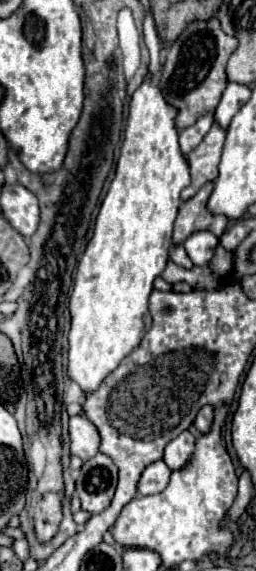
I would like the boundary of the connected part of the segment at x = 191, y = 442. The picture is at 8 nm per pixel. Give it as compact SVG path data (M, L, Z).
M185 430L183 434L179 434L177 438L173 438L173 440L165 446L165 454L163 454L165 464L167 464L171 470L181 468L181 466L191 458L193 446L195 446L195 436L193 436L189 430Z

